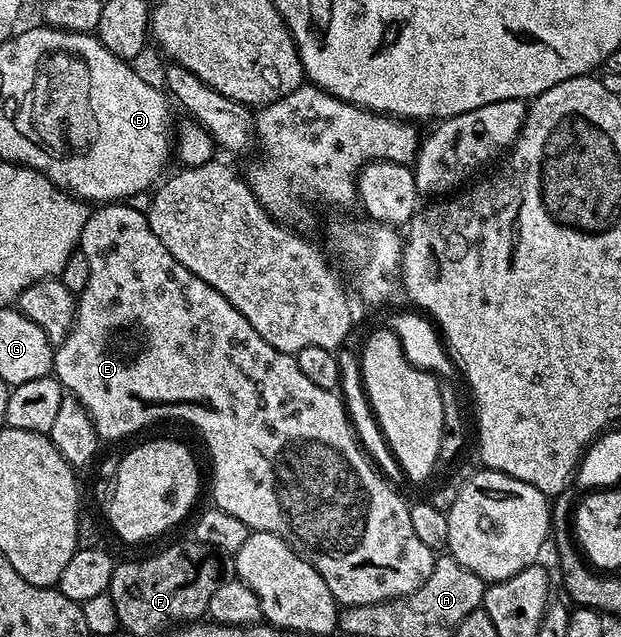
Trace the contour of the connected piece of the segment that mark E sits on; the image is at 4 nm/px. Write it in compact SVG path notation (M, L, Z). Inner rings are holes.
M104 203L97 209L100 209L97 213L96 210L89 212L88 222L78 246L79 252L84 253L90 263L90 279L75 302L76 317L72 320L72 329L66 339L55 346L52 358L55 377L71 396L73 393L80 400L81 407L88 412L88 417L96 428L95 436L100 439L105 437L108 441L128 437L131 433L154 424L160 417L160 409L164 413L172 409L178 420L193 425L208 444L208 453L212 456L212 497L216 500L213 501L215 508L234 515L234 519L242 519L249 531L276 533L282 540L287 541L312 564L318 575L322 575L322 579L326 579L326 587L330 587L337 606L378 603L408 595L410 591L418 591L418 587L422 587L422 583L430 579L430 571L434 567L437 554L430 547L426 547L426 543L422 543L418 535L414 535L414 527L410 524L409 502L404 502L396 494L397 486L378 471L377 466L361 448L341 394L317 387L311 379L306 379L293 354L270 347L270 343L266 343L266 339L262 339L258 331L250 327L245 317L221 293L210 287L210 283L202 283L198 275L186 271L186 267L182 267L182 263L178 263L178 259L174 259L174 255L170 255L166 247L162 247L158 235L150 231L147 216L141 210L139 213L132 203Z

